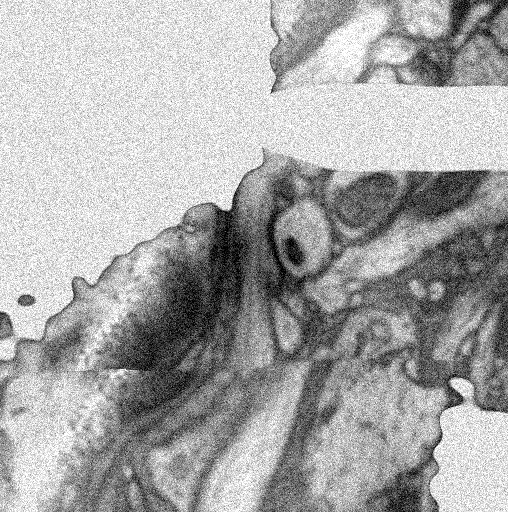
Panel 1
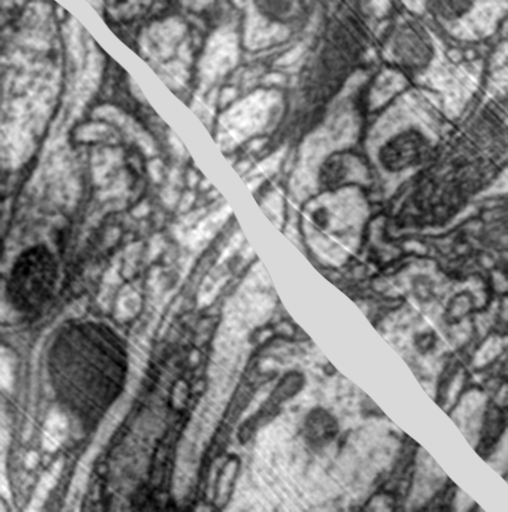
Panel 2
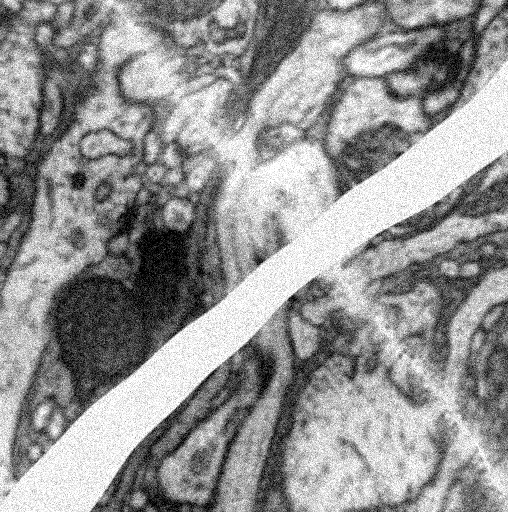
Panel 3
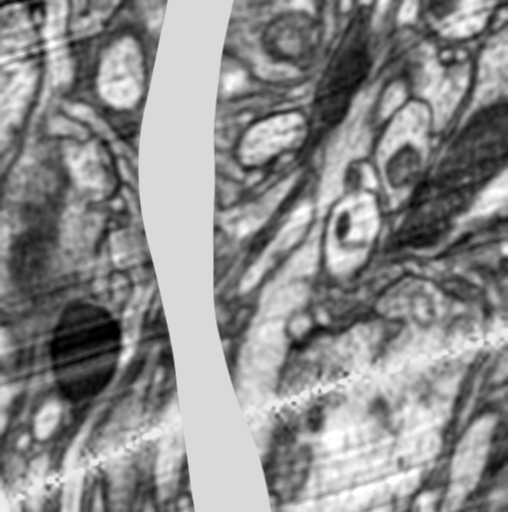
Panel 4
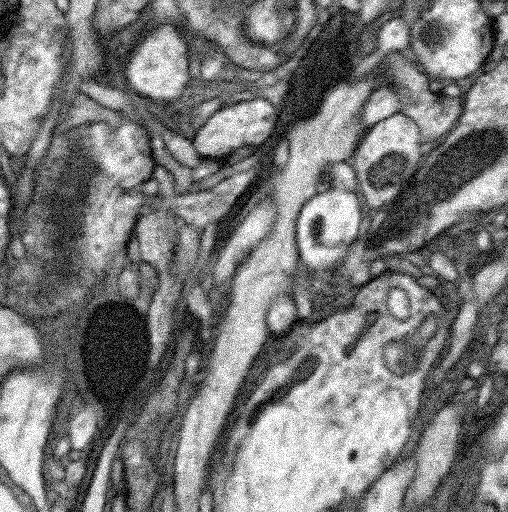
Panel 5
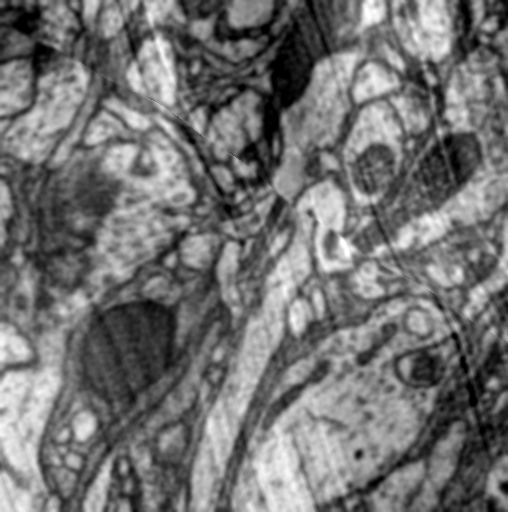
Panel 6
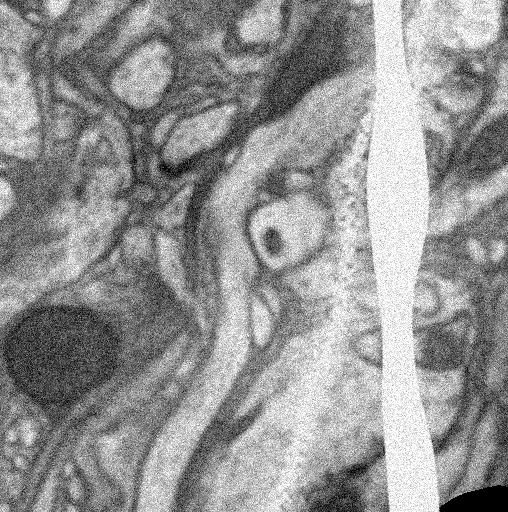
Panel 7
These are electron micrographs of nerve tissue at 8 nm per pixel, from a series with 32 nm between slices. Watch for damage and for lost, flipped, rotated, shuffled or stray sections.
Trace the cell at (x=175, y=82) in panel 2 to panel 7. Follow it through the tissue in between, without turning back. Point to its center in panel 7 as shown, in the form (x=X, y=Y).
(x=143, y=78)

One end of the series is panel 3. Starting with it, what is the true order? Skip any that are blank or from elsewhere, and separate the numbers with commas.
3, 1, 7, 6, 5, 4, 2

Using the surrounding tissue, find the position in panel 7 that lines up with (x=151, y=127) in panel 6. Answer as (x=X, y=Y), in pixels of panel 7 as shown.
(x=107, y=112)

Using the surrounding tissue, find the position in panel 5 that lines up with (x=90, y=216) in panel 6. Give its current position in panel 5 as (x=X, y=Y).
(x=74, y=204)

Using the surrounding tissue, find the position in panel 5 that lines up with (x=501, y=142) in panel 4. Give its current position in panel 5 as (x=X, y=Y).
(x=491, y=152)

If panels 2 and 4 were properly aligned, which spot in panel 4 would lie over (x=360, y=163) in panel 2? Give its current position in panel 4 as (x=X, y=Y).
(x=372, y=173)

